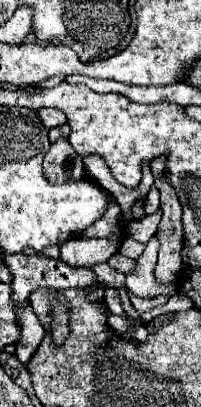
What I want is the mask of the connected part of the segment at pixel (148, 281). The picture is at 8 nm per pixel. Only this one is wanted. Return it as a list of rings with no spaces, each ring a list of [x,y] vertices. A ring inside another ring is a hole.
[[[152,236],[148,240],[144,254],[138,258],[138,266],[136,266],[134,274],[126,276],[126,288],[138,298],[156,298],[160,294],[174,296],[172,286],[160,288],[160,284],[156,284],[156,280],[154,280],[154,264],[156,264],[158,246],[160,246],[160,242],[156,238],[158,236]]]

